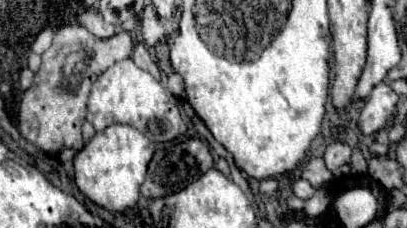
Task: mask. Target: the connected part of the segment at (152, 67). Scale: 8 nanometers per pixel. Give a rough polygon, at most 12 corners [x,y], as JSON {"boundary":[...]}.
{"boundary":[[143,43],[135,45],[133,61],[161,79],[161,71]]}

